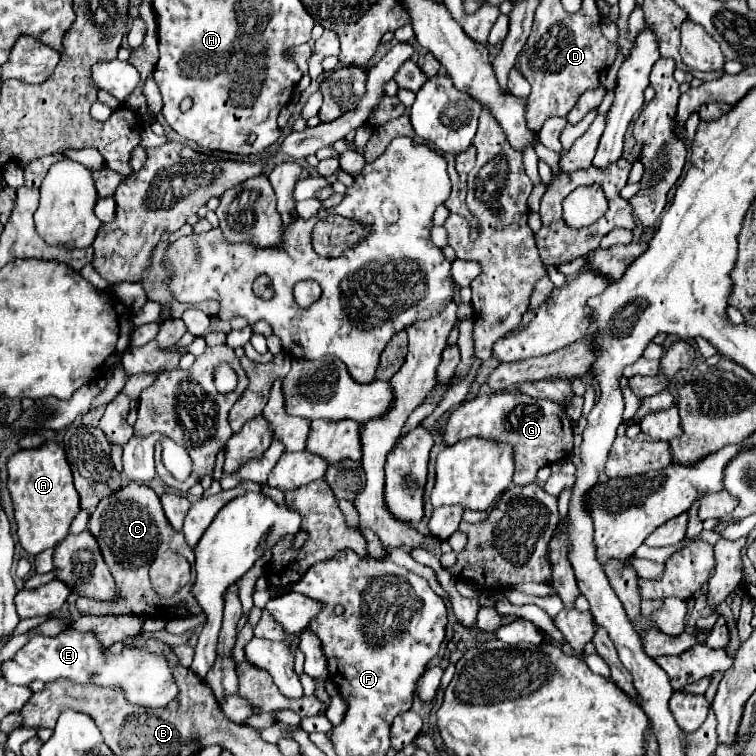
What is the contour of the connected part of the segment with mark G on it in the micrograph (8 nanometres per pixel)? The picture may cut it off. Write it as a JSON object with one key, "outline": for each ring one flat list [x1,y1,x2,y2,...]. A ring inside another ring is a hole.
{"outline":[[520,390,498,392,490,396,476,396,468,402,462,402,456,410,452,410,446,430,442,434,444,444,456,444,464,438,486,438,498,440,514,446,514,484,526,486,536,480,536,470,542,466,550,466,552,462,564,460,572,452,572,420,566,416,562,404,530,398]]}

